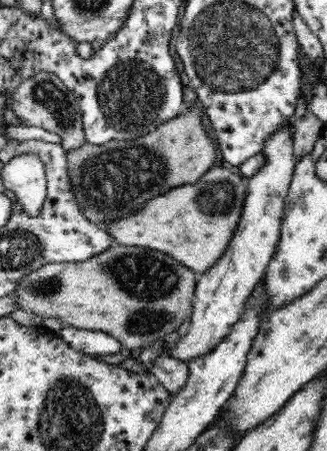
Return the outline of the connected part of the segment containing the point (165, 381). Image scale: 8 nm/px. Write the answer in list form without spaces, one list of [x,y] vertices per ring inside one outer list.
[[[160,355],[156,357],[156,361],[152,361],[149,373],[154,374],[154,377],[158,378],[158,381],[170,391],[171,397],[174,397],[188,381],[188,369],[188,363],[176,360],[169,355]]]

